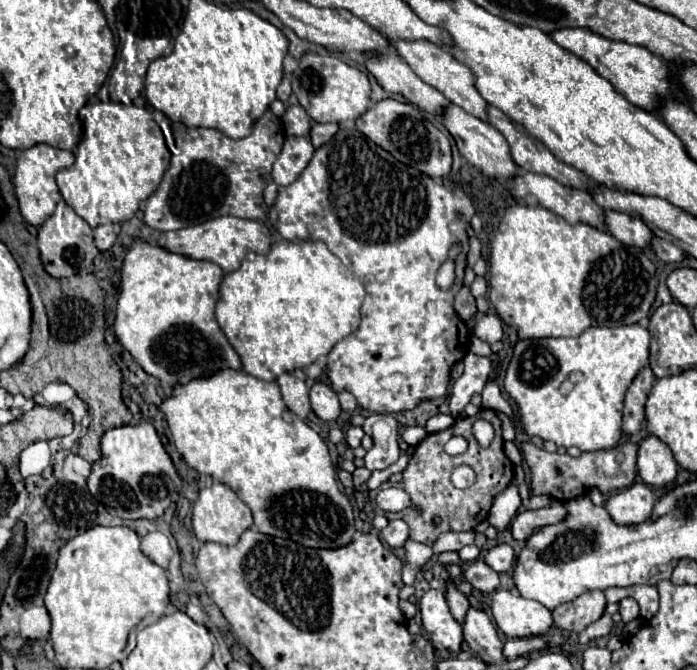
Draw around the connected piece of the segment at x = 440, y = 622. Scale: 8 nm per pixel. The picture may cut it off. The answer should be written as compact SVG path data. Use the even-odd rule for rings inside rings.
M428 590L420 600L420 614L424 630L436 650L446 650L450 654L462 650L462 626L450 614L444 592Z

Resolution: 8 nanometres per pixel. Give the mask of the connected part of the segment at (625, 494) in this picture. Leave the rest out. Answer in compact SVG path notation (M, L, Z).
M636 482L608 496L604 506L616 524L638 524L650 516L654 502L656 496L652 494L650 486Z

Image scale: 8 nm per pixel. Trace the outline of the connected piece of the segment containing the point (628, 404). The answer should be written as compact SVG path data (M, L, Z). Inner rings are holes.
M644 366L638 376L632 380L626 398L624 398L624 424L622 430L626 434L636 434L644 422L644 402L654 384L654 372L650 366Z

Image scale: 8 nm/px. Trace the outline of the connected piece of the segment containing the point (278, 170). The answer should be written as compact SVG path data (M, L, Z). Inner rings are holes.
M288 136L280 156L274 162L272 180L278 186L292 184L300 176L300 172L306 168L312 154L314 154L314 146L310 144L310 140L302 136Z

